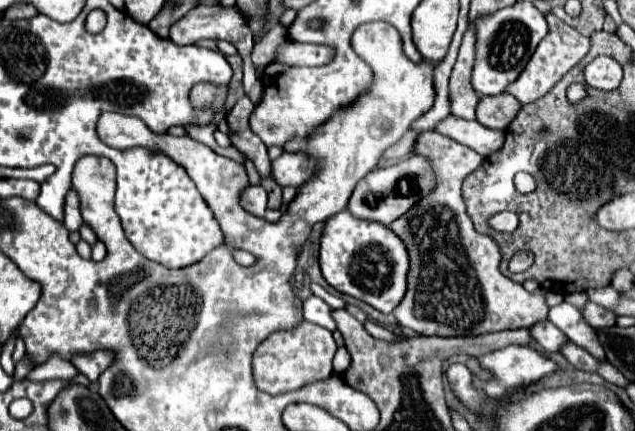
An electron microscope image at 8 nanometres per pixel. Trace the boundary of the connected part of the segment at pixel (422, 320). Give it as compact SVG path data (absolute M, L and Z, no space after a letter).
M433 131L419 135L415 153L429 157L437 175L437 189L421 199L407 215L389 225L405 241L411 257L407 295L393 311L399 325L409 327L419 335L455 337L531 327L545 321L549 313L545 301L547 291L537 289L529 293L521 283L505 277L499 269L501 249L497 241L477 233L467 215L461 183L469 173L481 167L483 157Z

